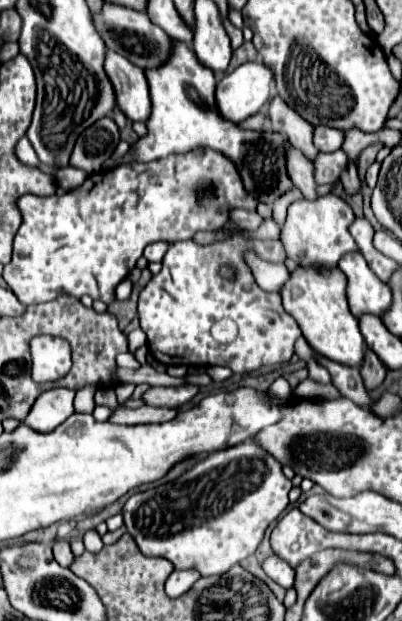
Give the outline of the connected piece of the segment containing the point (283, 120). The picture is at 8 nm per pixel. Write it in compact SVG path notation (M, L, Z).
M274 96L270 100L268 116L272 122L272 130L286 136L294 148L302 150L310 160L314 158L314 154L318 154L312 144L312 126L300 114L294 114L294 110L290 110L290 106L286 106L280 96Z

